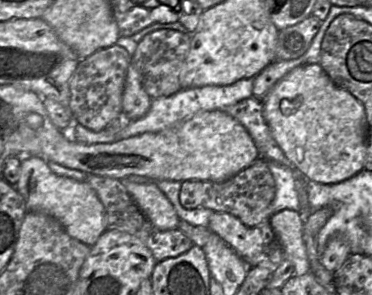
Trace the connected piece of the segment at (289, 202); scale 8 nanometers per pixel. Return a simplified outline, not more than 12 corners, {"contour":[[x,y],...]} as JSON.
{"contour":[[267,160],[276,185],[272,212],[301,211],[295,170]]}

